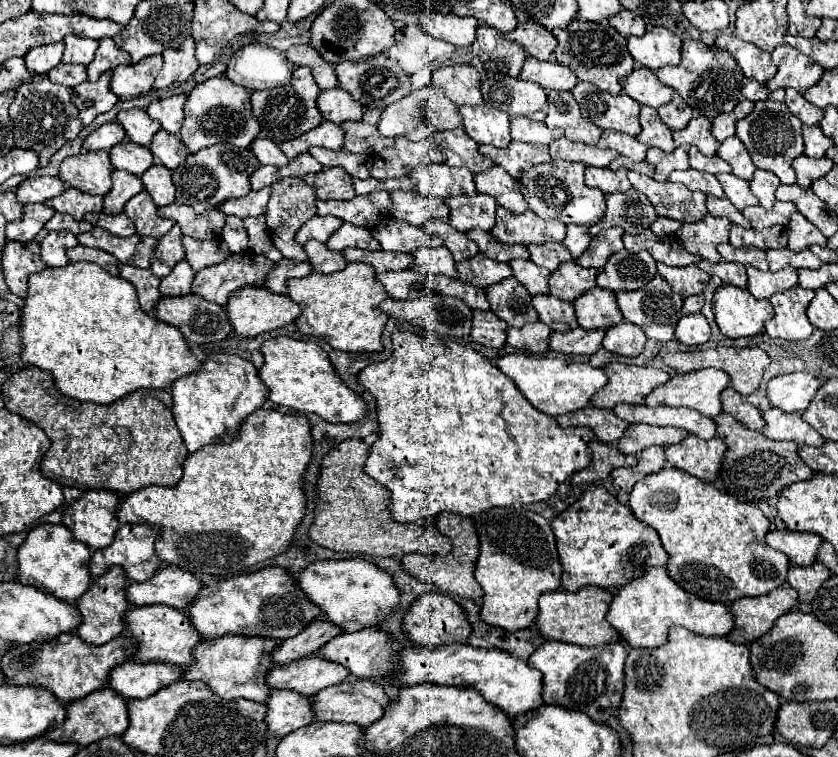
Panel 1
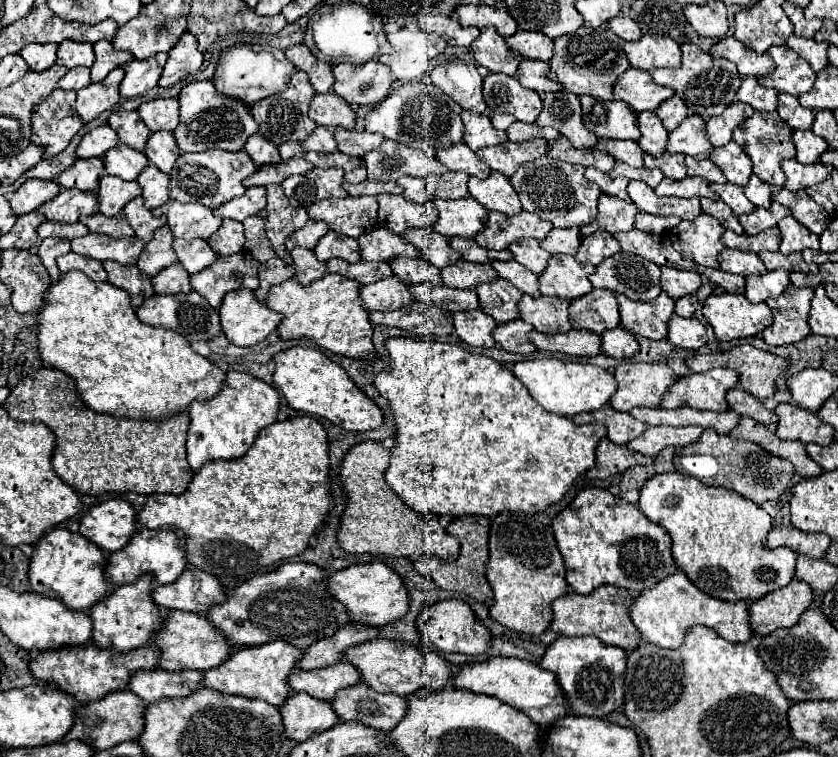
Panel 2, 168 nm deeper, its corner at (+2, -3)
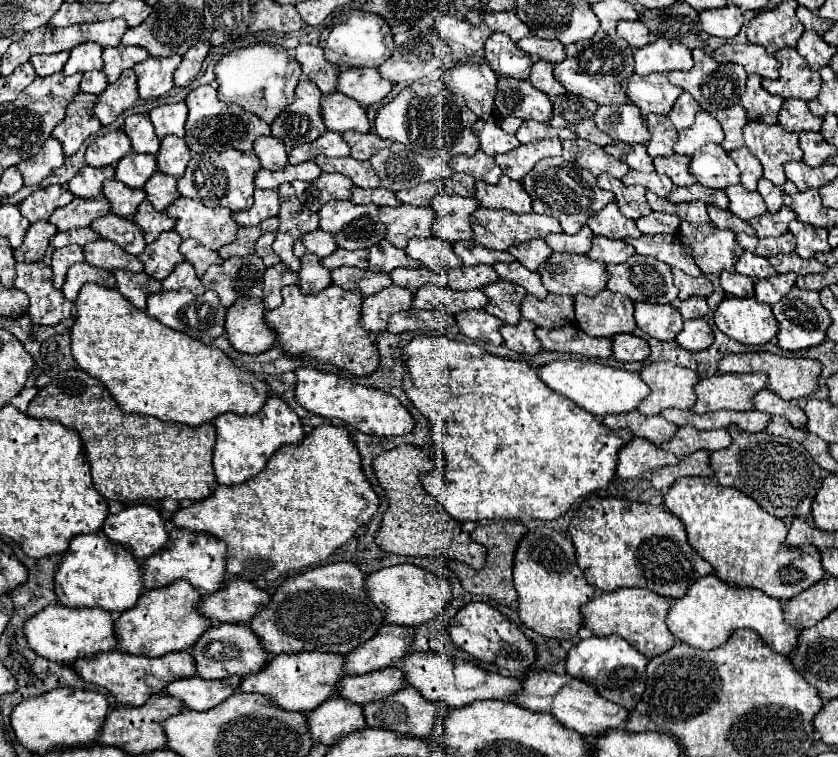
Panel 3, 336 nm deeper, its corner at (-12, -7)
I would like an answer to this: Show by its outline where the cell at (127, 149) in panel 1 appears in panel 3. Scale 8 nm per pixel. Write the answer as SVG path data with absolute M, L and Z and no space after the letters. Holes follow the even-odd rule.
M128 153L116 165L116 179L128 187L144 187L144 183L158 171L154 155Z

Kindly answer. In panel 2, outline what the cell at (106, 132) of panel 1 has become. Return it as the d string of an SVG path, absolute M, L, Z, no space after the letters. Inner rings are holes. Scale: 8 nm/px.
M102 125L102 127L96 127L94 131L90 131L88 135L82 137L78 149L76 149L76 155L78 157L104 157L104 153L112 147L118 145L118 135L116 131L110 127L110 125Z

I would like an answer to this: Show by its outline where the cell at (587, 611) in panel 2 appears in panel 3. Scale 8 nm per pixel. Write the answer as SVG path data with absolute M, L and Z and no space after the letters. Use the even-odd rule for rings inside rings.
M640 587L618 589L614 593L602 593L584 605L582 609L586 617L584 627L588 627L594 635L614 635L616 633L624 637L640 653L644 653L648 659L652 659L656 655L662 655L676 643L676 637L668 631L668 625L666 625L668 605L670 605L670 599L650 589L640 589Z

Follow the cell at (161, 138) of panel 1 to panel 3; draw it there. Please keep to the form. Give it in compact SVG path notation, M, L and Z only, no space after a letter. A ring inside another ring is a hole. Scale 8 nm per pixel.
M168 135L162 139L162 147L158 151L158 169L166 175L172 177L180 177L190 161L190 149L186 147L186 141L176 137L176 135Z

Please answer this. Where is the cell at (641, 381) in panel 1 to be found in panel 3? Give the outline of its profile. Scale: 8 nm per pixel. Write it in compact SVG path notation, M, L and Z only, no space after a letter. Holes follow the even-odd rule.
M670 361L650 363L642 369L642 379L648 383L652 393L638 407L644 415L660 415L668 407L692 409L696 403L694 385L698 375L692 369L680 367Z

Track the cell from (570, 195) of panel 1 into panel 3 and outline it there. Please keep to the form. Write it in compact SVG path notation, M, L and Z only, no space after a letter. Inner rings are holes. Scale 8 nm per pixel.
M550 157L538 161L522 179L522 185L526 193L532 197L532 209L540 215L550 215L560 221L562 231L572 235L578 233L586 221L600 213L610 201L614 201L614 195L600 189L596 183L596 177L580 167L572 167L564 157Z

